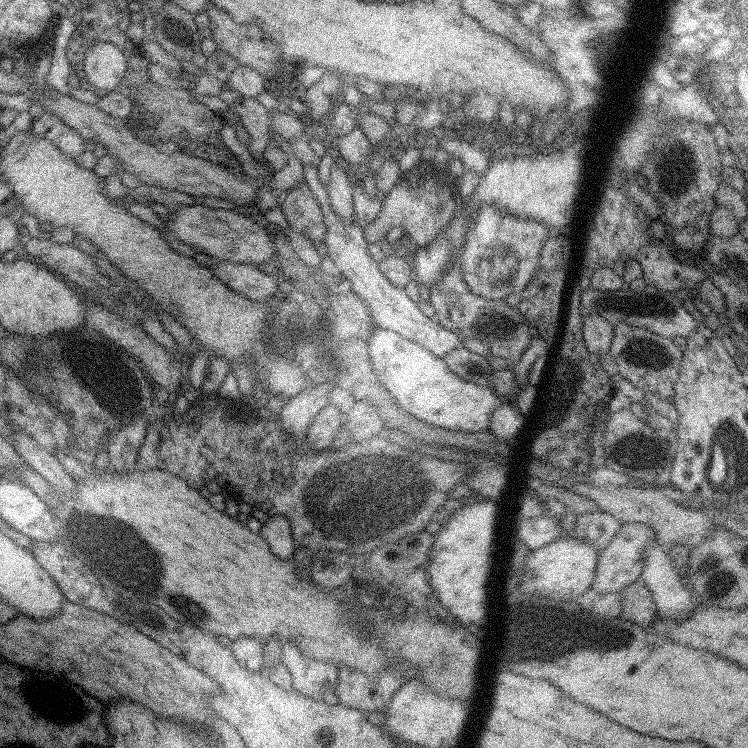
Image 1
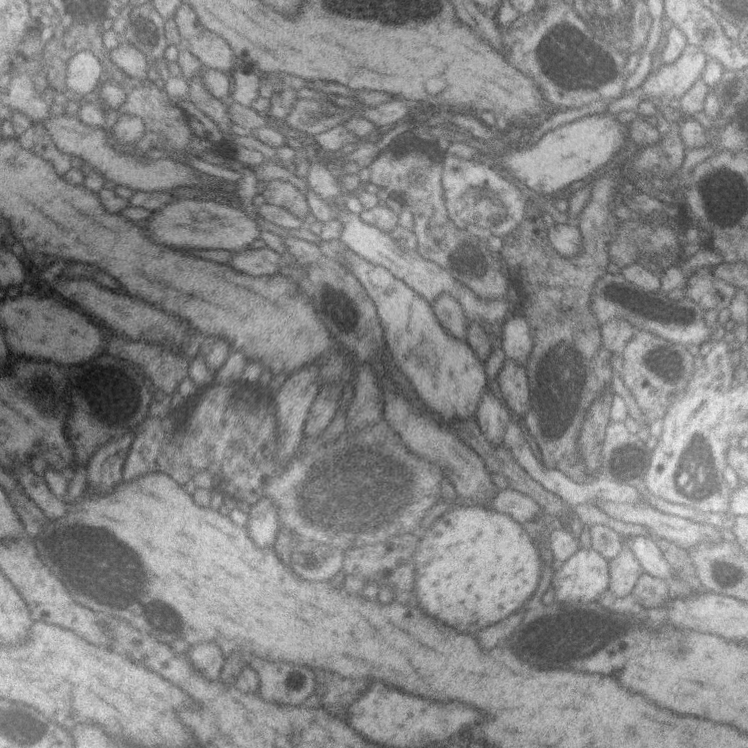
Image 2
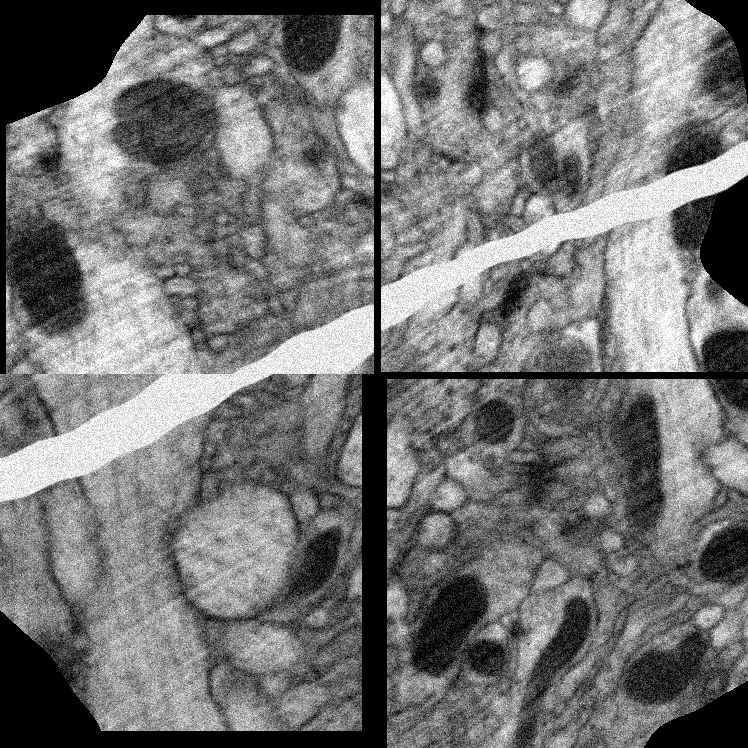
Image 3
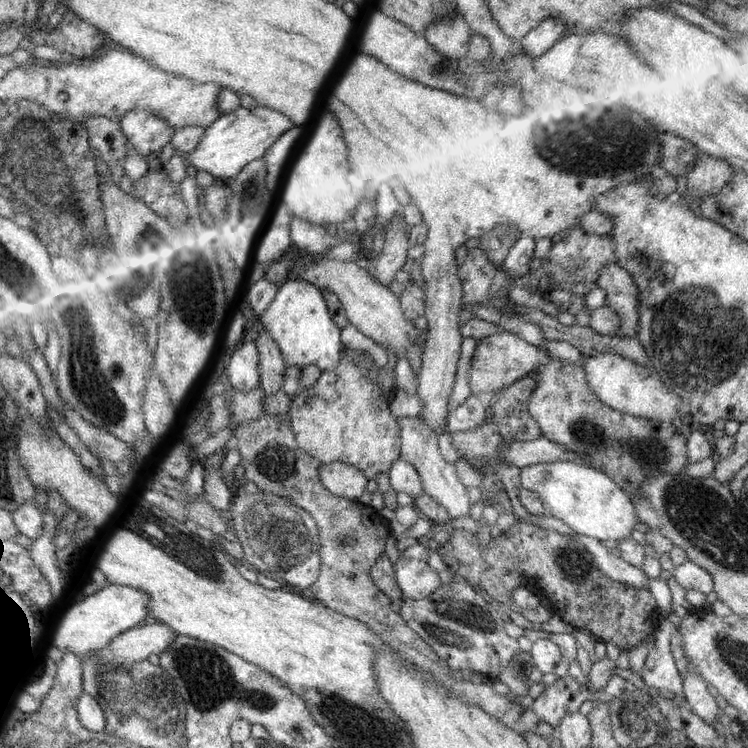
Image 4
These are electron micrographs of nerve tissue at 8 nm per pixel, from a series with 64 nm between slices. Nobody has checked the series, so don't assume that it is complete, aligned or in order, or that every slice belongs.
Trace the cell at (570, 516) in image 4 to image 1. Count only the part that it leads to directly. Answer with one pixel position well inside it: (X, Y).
(226, 235)

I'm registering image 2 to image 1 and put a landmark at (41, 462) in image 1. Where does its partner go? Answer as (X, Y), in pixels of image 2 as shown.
(25, 473)

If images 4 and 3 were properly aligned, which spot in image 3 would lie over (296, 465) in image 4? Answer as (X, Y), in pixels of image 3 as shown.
(488, 403)

